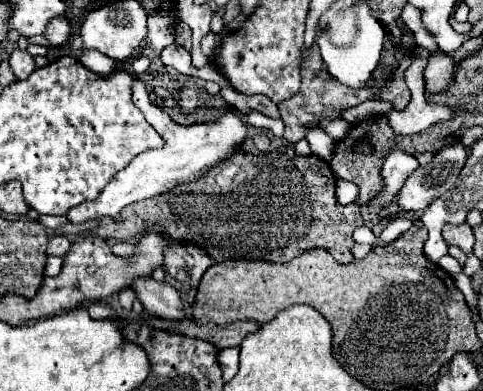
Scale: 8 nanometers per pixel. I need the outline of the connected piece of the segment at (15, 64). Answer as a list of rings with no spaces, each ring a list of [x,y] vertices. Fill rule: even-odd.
[[[13,49],[11,57],[9,57],[9,65],[11,65],[11,71],[17,81],[27,79],[31,75],[31,71],[35,69],[33,55],[29,55],[27,51],[19,51],[19,49]]]

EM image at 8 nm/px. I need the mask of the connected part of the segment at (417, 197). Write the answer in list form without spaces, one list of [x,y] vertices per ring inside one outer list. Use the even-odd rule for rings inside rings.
[[[463,143],[443,147],[443,151],[433,155],[433,161],[427,167],[419,167],[409,175],[407,183],[399,191],[399,205],[405,211],[425,211],[455,185],[465,159],[467,151]]]

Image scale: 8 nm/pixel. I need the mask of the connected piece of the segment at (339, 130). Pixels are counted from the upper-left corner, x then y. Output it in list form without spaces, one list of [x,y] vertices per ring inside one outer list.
[[[321,119],[319,121],[319,127],[329,135],[333,137],[335,141],[339,141],[343,137],[343,133],[347,133],[347,127],[351,127],[347,121],[343,119]]]

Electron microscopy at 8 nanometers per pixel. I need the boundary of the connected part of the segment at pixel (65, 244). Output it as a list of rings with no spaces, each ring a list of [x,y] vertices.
[[[53,237],[53,239],[49,241],[47,255],[57,255],[57,257],[63,259],[63,257],[69,253],[71,245],[73,245],[73,243],[71,243],[67,237]]]

